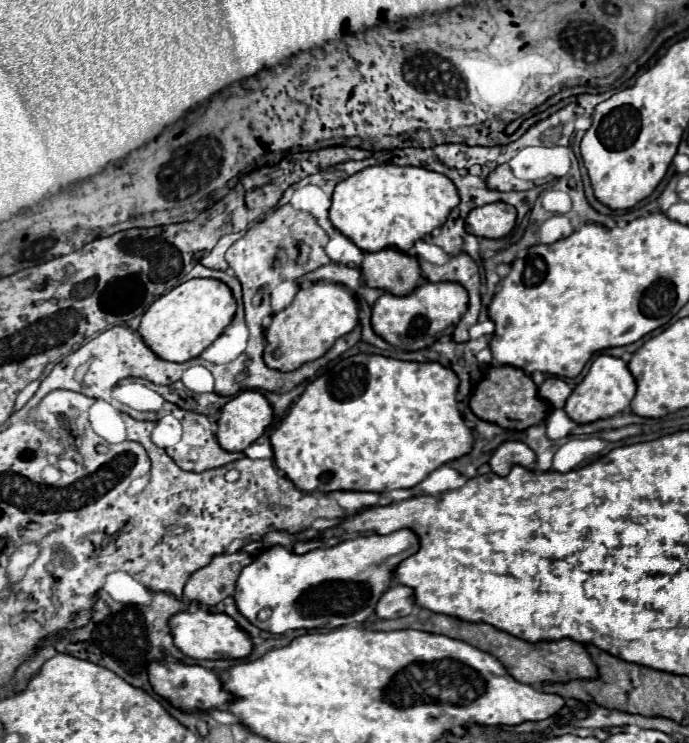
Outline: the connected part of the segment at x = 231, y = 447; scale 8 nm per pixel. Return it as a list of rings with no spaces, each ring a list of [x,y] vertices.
[[[240,391],[222,407],[216,439],[226,451],[244,451],[266,431],[272,419],[274,409],[260,391]]]

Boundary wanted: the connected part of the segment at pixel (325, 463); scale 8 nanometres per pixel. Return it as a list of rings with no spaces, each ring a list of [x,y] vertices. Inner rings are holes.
[[[364,353],[340,359],[308,383],[280,427],[270,435],[276,467],[282,469],[300,491],[382,493],[414,487],[440,465],[454,461],[472,449],[472,431],[458,411],[456,391],[456,373],[436,361],[418,363]]]

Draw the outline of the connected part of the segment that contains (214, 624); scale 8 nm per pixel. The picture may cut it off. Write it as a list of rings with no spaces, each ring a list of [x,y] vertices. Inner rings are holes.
[[[198,609],[194,613],[180,611],[168,619],[174,645],[192,659],[242,659],[252,651],[252,641],[246,631],[226,613],[210,613],[208,609]]]

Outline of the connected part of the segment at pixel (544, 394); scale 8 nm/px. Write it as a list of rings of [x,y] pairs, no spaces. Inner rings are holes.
[[[548,377],[542,385],[540,385],[540,397],[544,399],[544,401],[548,401],[548,405],[552,407],[552,409],[560,409],[560,407],[564,407],[564,403],[566,403],[566,399],[570,397],[570,393],[572,393],[572,387],[566,383],[566,381],[562,381],[562,379],[558,379],[558,377]]]

